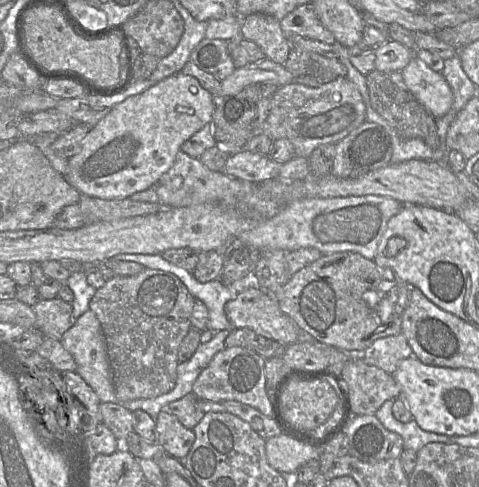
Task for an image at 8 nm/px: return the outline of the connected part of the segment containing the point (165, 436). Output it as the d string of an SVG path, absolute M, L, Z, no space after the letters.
M160 411L156 419L157 443L165 452L177 459L184 459L195 440L193 430L183 426L176 416Z

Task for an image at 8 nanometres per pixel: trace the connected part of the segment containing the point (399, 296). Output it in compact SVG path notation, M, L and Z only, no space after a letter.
M335 252L332 254L322 255L319 259L311 263L310 265L300 269L294 275L292 275L289 281L281 286L278 291L272 293L277 300L280 309L288 315L298 326L304 331L308 332L320 343L329 345L336 349L345 351L350 355L361 355L375 340L384 338L387 336L397 335L402 332L402 317L403 313L410 300L410 285L399 281L398 279L387 279L382 273L387 268L379 268L374 260L367 259L361 254L356 252Z

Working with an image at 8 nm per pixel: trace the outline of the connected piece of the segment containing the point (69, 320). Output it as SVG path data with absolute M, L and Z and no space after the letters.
M59 297L40 300L32 306L36 316L35 327L37 327L44 337L60 340L63 334L75 323L72 316L72 304Z

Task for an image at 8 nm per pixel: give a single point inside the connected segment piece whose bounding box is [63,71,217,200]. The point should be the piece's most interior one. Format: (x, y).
(130, 148)

